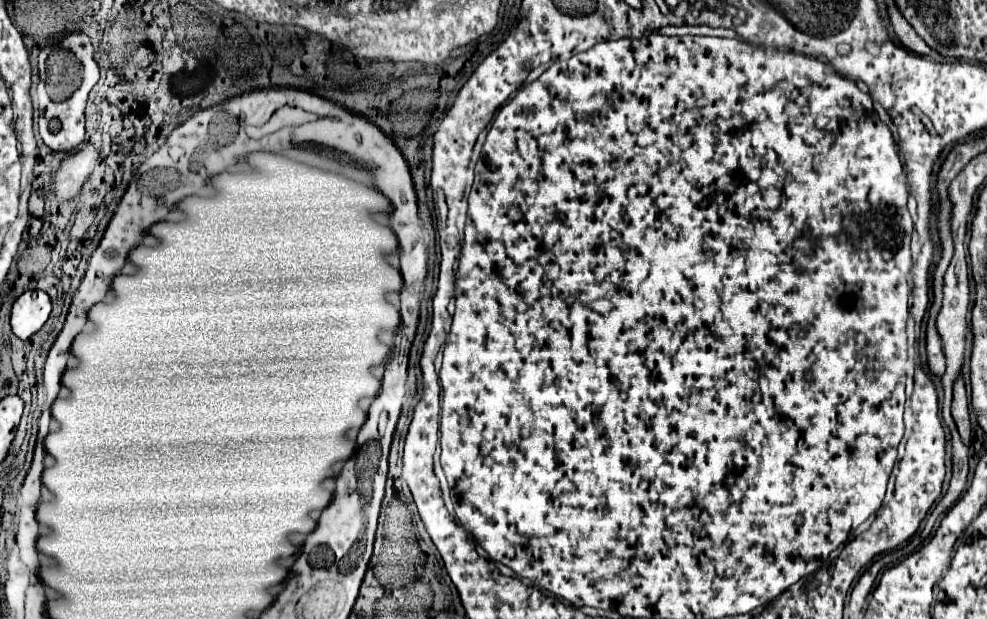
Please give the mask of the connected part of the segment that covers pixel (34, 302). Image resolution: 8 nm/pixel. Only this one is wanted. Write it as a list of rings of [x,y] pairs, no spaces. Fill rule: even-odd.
[[[26,290],[12,306],[12,332],[20,340],[28,340],[48,320],[52,310],[50,296],[42,290]]]

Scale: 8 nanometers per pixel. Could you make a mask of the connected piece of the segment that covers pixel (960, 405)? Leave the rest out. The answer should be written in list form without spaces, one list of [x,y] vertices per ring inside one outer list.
[[[960,378],[960,382],[956,382],[954,386],[954,402],[952,402],[952,418],[958,426],[960,438],[964,444],[970,444],[970,406],[968,406],[968,398],[966,398],[966,388],[964,388],[964,380]]]

